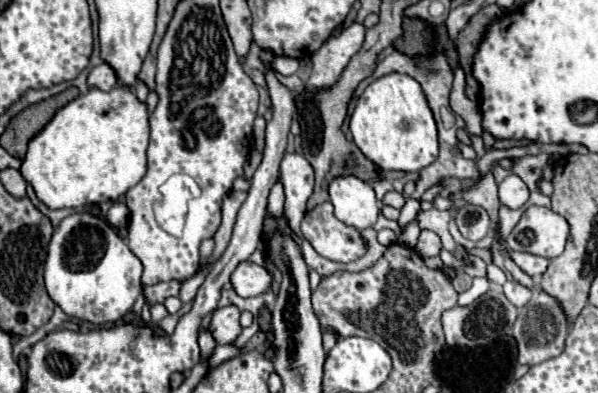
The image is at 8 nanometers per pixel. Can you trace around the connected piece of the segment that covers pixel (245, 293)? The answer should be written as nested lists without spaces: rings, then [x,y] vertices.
[[[242,261],[230,275],[230,283],[234,287],[234,291],[240,295],[240,297],[256,297],[264,291],[270,289],[272,285],[272,275],[252,263],[252,261]]]

